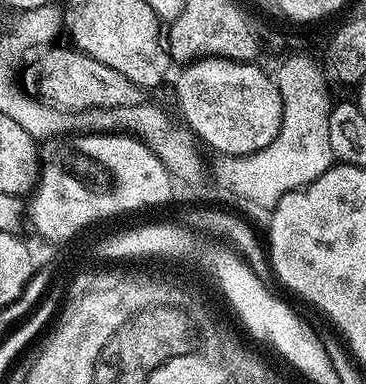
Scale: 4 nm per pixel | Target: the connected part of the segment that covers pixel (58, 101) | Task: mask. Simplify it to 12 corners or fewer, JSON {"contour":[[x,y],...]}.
{"contour":[[73,46],[39,51],[21,90],[75,113],[131,108],[144,89]]}

